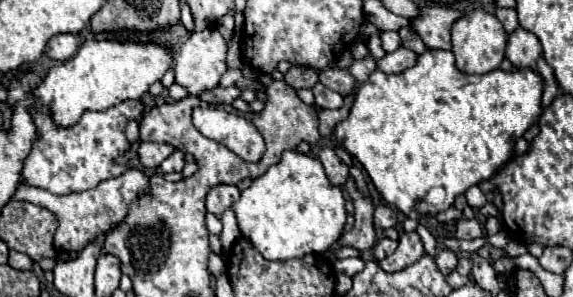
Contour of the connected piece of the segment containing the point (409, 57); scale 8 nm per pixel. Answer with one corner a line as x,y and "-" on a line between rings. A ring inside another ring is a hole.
398,47
396,51
392,53
386,53
382,59
378,59
378,69
384,71
386,75
392,75
392,73
402,73
410,67
416,65
416,53
406,49
406,47

